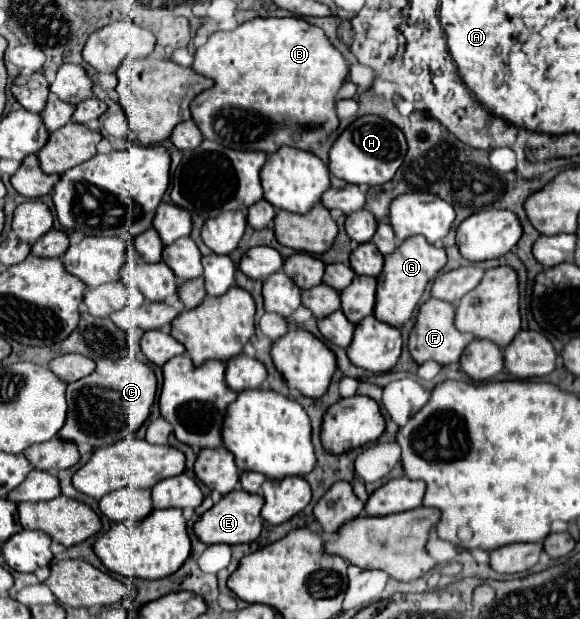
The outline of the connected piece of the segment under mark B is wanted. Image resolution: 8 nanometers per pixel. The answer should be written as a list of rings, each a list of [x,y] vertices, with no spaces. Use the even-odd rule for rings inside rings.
[[[253,18],[231,32],[215,32],[197,48],[191,66],[197,74],[211,78],[213,88],[201,92],[191,104],[191,118],[207,140],[219,142],[233,150],[275,152],[279,146],[295,146],[309,150],[311,144],[329,136],[337,126],[335,96],[343,86],[349,64],[331,44],[325,32],[301,18]]]

